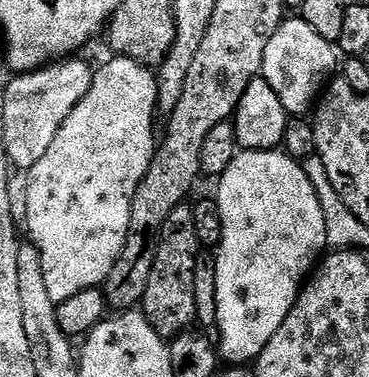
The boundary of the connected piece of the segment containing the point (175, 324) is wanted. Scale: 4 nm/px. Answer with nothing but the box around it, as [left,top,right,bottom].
[142,203,202,339]

